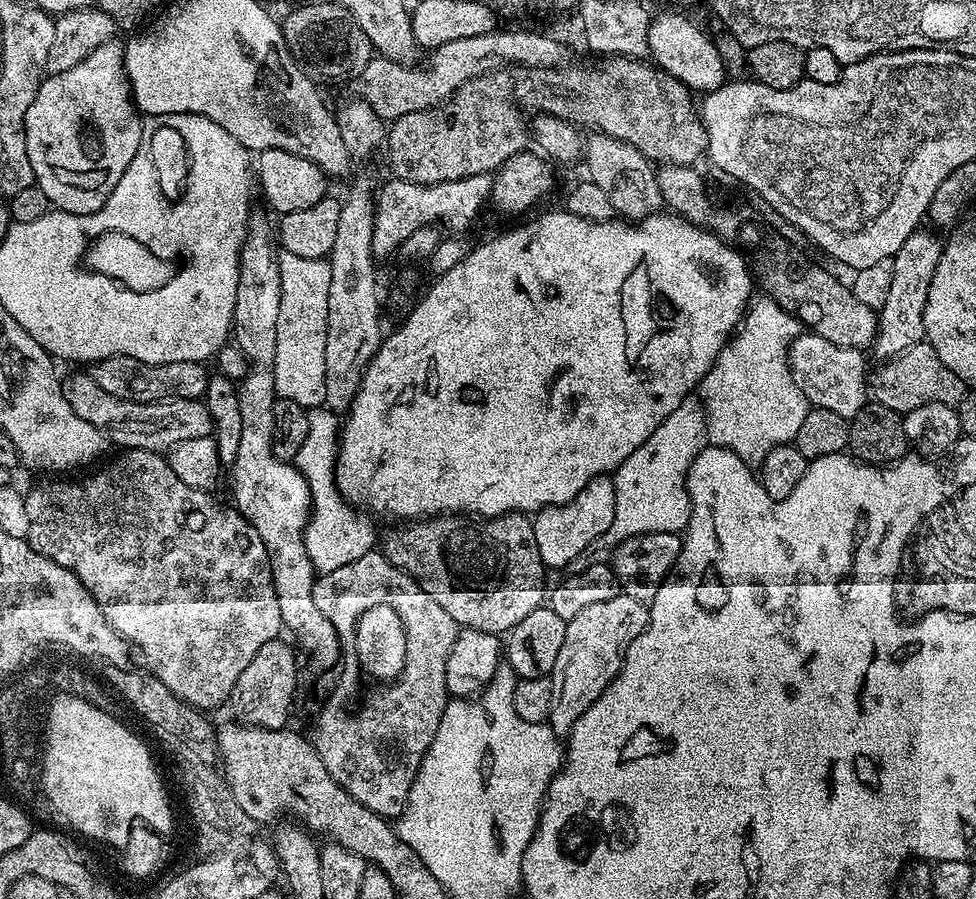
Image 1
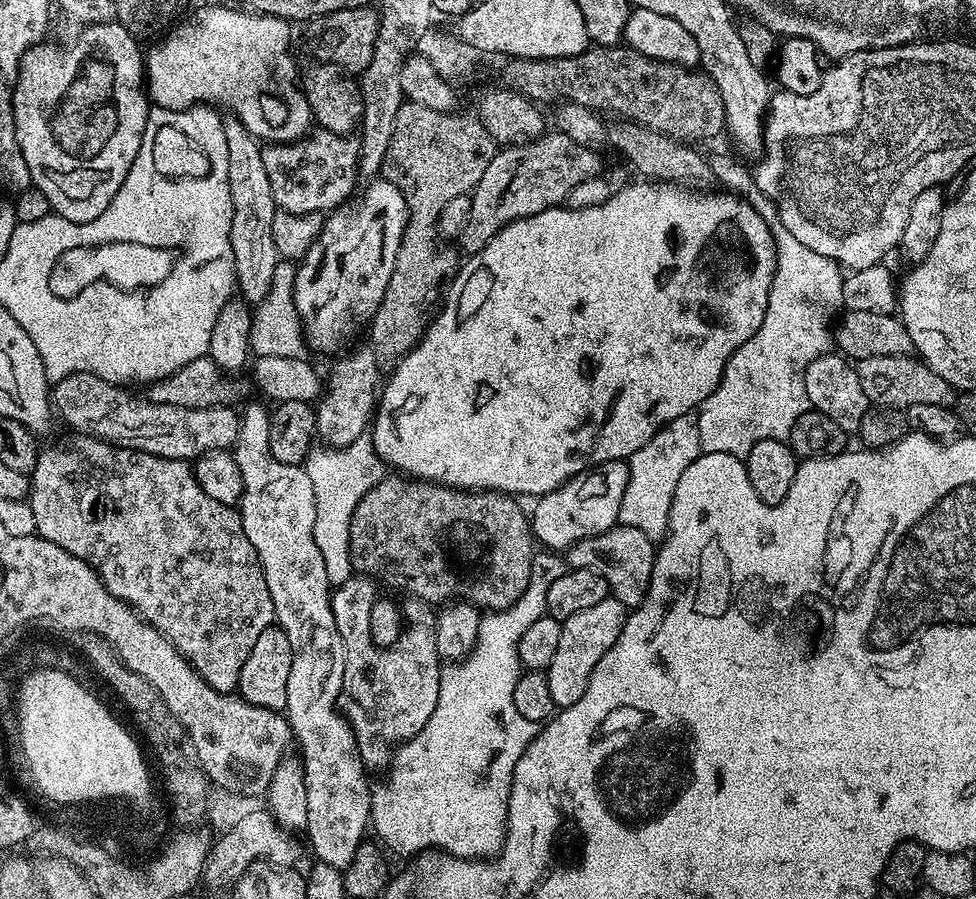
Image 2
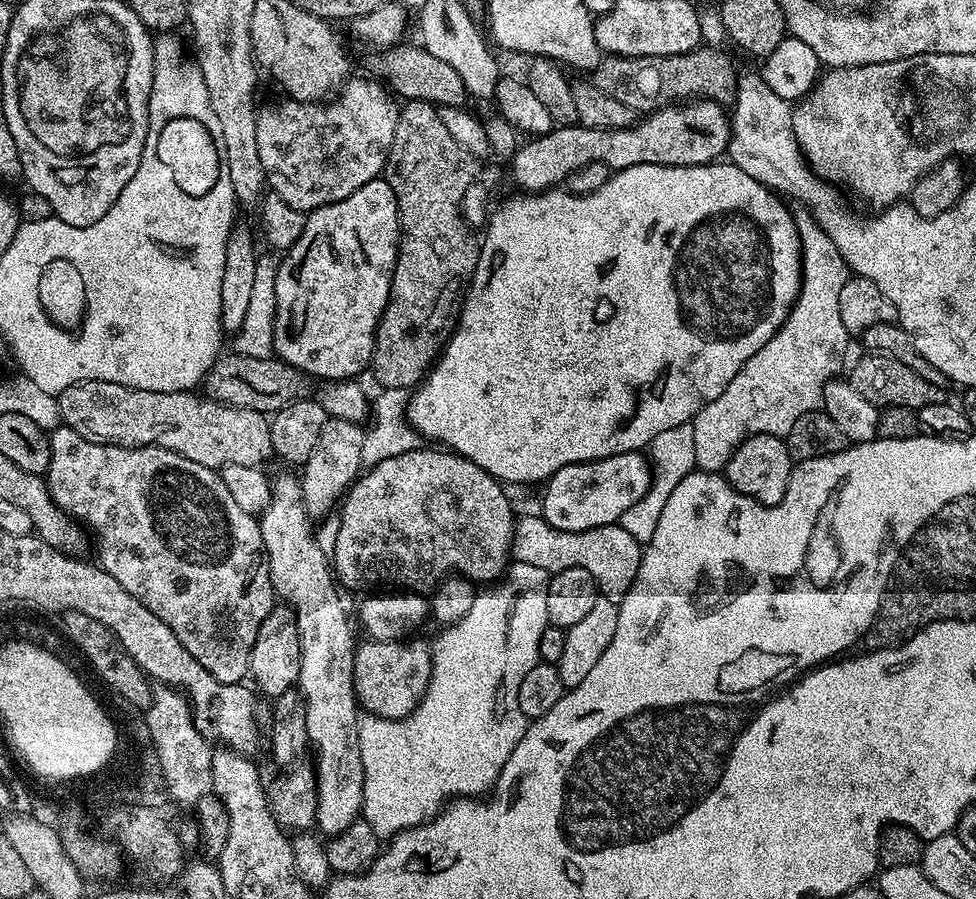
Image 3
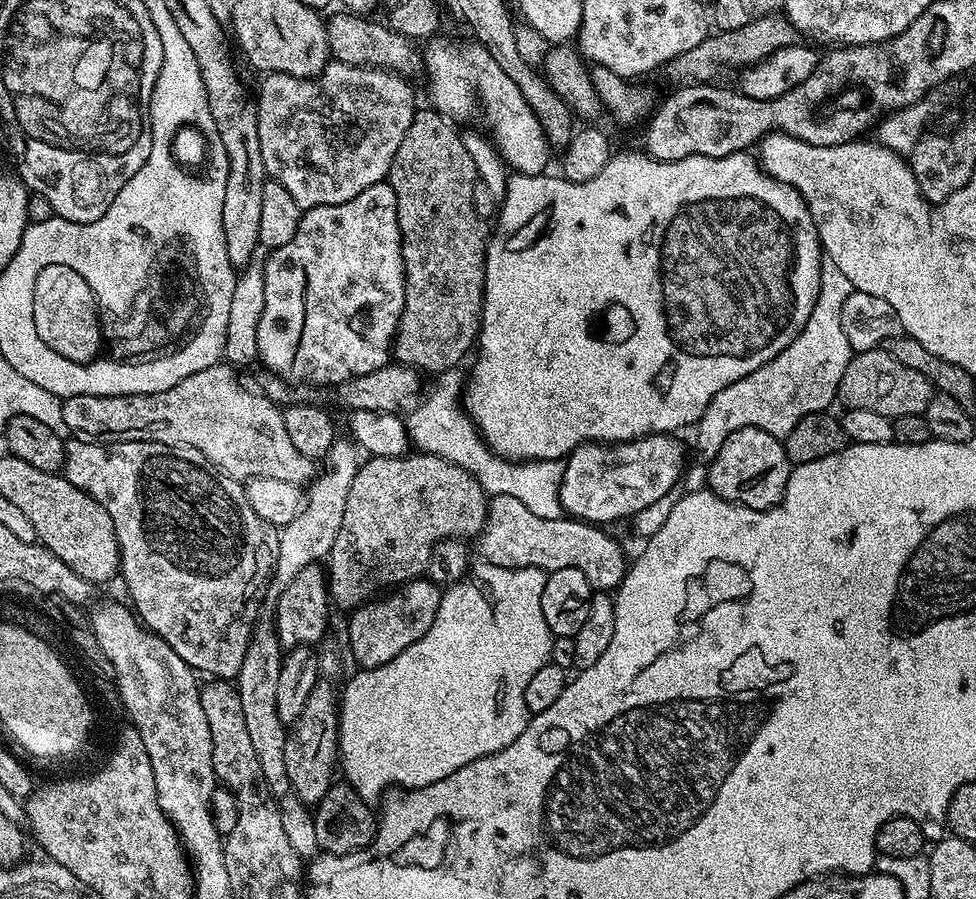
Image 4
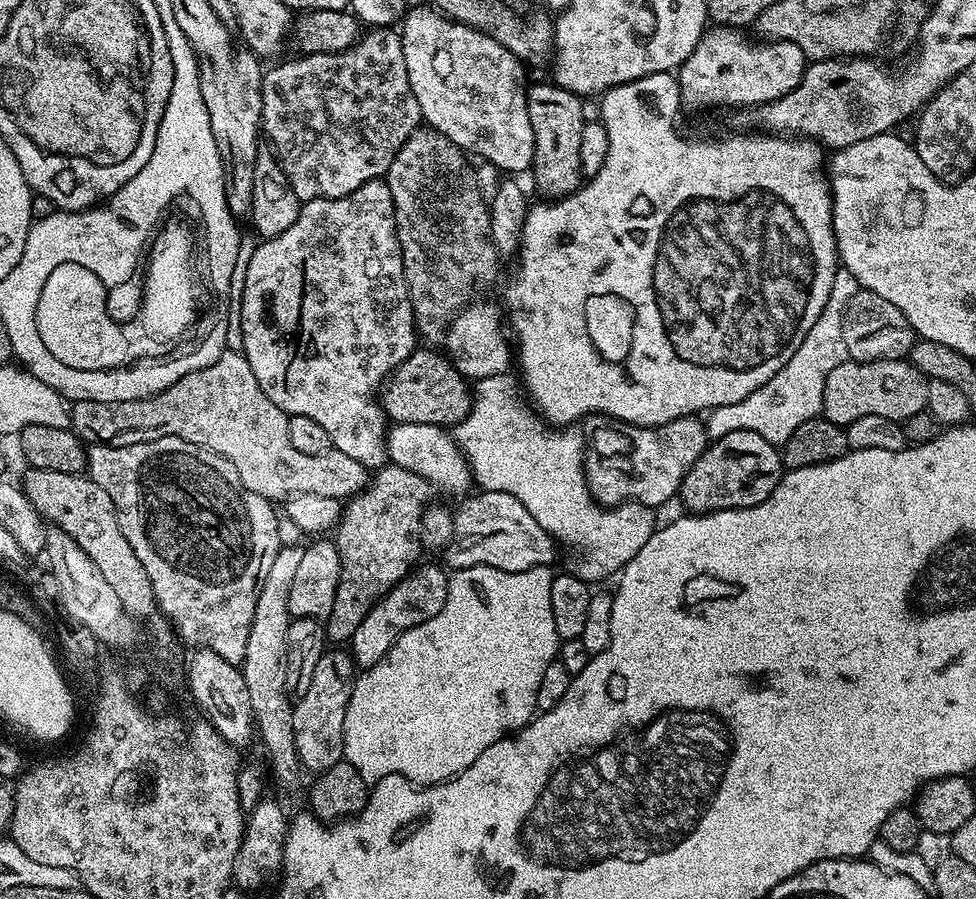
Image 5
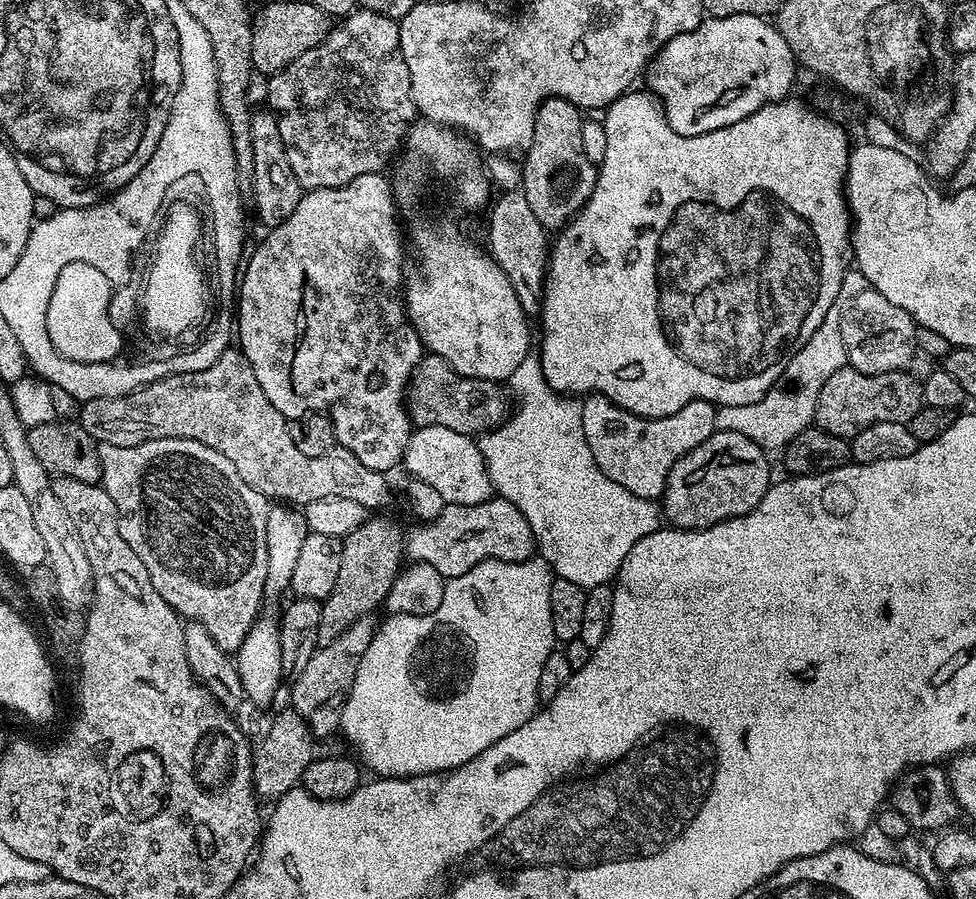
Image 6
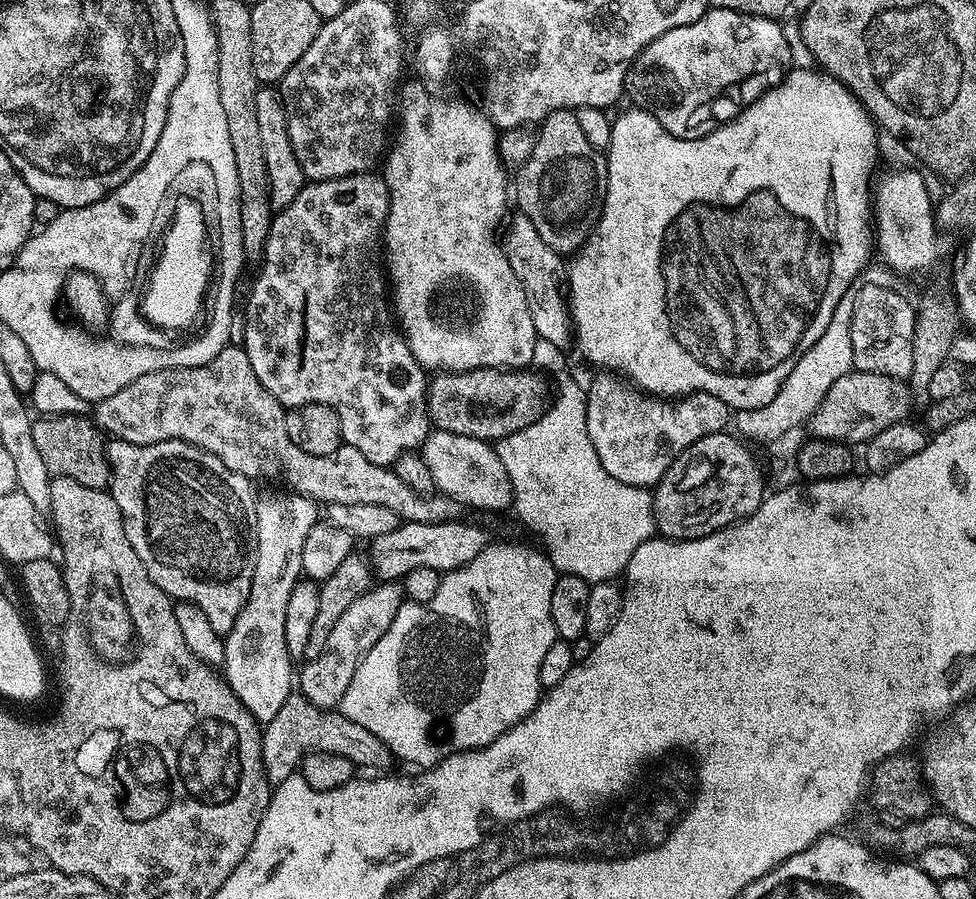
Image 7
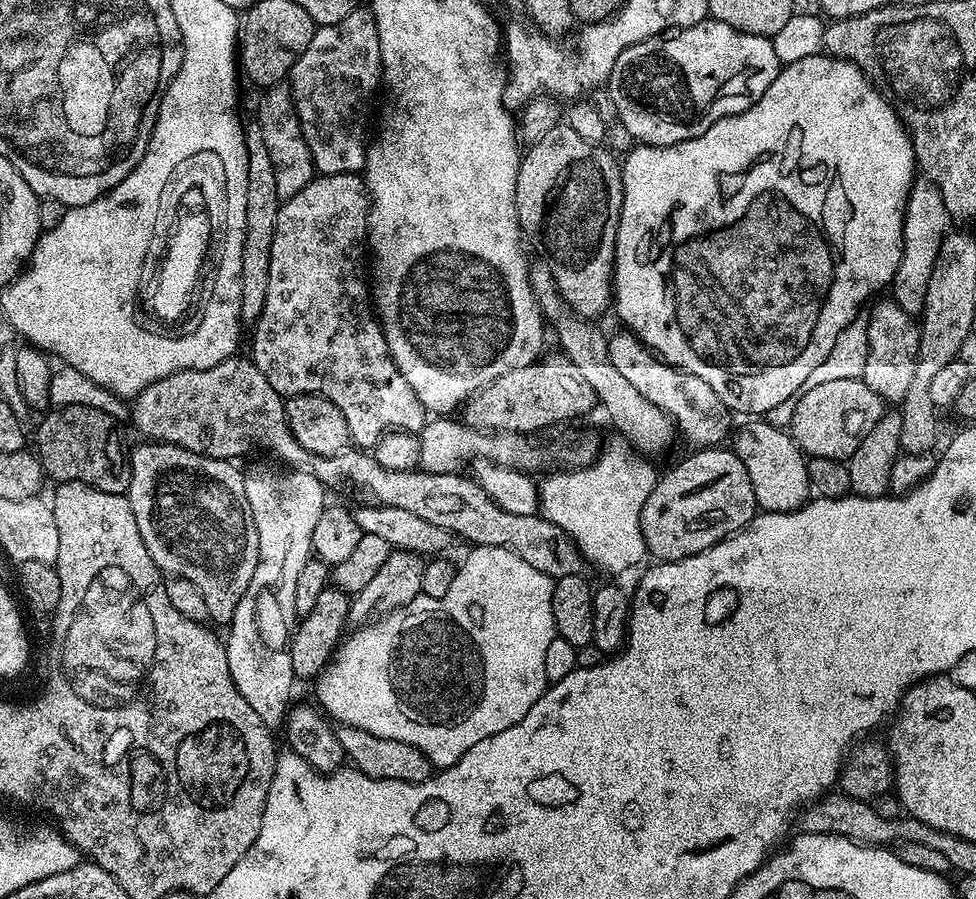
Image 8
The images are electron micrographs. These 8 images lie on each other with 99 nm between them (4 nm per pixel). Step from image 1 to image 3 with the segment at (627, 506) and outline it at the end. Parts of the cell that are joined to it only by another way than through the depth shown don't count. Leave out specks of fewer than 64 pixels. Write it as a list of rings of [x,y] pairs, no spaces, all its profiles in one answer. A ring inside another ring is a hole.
[[[691,424],[673,426],[670,430],[662,430],[658,438],[654,438],[646,449],[652,465],[652,485],[646,490],[646,494],[626,514],[619,518],[619,524],[626,534],[630,534],[636,540],[647,542],[654,538],[654,530],[658,530],[658,518],[662,515],[662,509],[666,507],[666,502],[670,498],[670,493],[674,491],[674,486],[686,478],[696,468],[694,462],[694,430]]]

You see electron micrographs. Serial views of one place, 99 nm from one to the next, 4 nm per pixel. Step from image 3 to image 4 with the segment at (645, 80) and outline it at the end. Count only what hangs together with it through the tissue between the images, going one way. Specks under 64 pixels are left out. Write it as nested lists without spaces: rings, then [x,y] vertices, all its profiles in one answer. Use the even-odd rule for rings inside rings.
[[[787,15],[763,16],[754,22],[746,22],[746,26],[738,26],[738,30],[709,34],[702,42],[698,42],[698,46],[694,46],[694,50],[686,50],[686,54],[678,54],[678,58],[665,64],[662,72],[672,80],[680,80],[676,82],[707,84],[720,78],[716,76],[722,75],[724,68],[743,70],[759,60],[765,60],[779,48],[788,48],[791,44],[797,43],[797,40],[798,30],[788,20]]]

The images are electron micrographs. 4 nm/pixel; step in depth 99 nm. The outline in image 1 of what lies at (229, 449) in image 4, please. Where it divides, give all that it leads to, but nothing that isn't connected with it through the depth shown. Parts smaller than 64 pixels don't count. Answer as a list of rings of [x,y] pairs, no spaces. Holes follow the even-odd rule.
[[[76,370],[73,376],[65,375],[62,380],[62,394],[70,404],[70,410],[90,422],[98,431],[106,434],[109,441],[121,444],[121,449],[141,448],[147,452],[167,453],[174,446],[186,442],[190,438],[206,438],[213,435],[210,410],[203,399],[167,400],[161,404],[139,404],[126,402],[106,394],[94,382],[87,371]]]

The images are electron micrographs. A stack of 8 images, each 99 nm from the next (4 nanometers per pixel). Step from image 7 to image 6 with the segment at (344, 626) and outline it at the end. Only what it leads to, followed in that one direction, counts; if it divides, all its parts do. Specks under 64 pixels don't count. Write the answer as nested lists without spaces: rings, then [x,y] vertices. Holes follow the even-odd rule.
[[[371,615],[363,616],[361,620],[355,620],[340,636],[321,643],[321,648],[317,647],[313,651],[310,662],[306,662],[303,670],[295,673],[291,707],[308,723],[309,730],[317,738],[340,732],[340,711],[344,708],[344,698],[352,689],[361,654],[376,637],[377,625],[372,624],[372,619]]]

